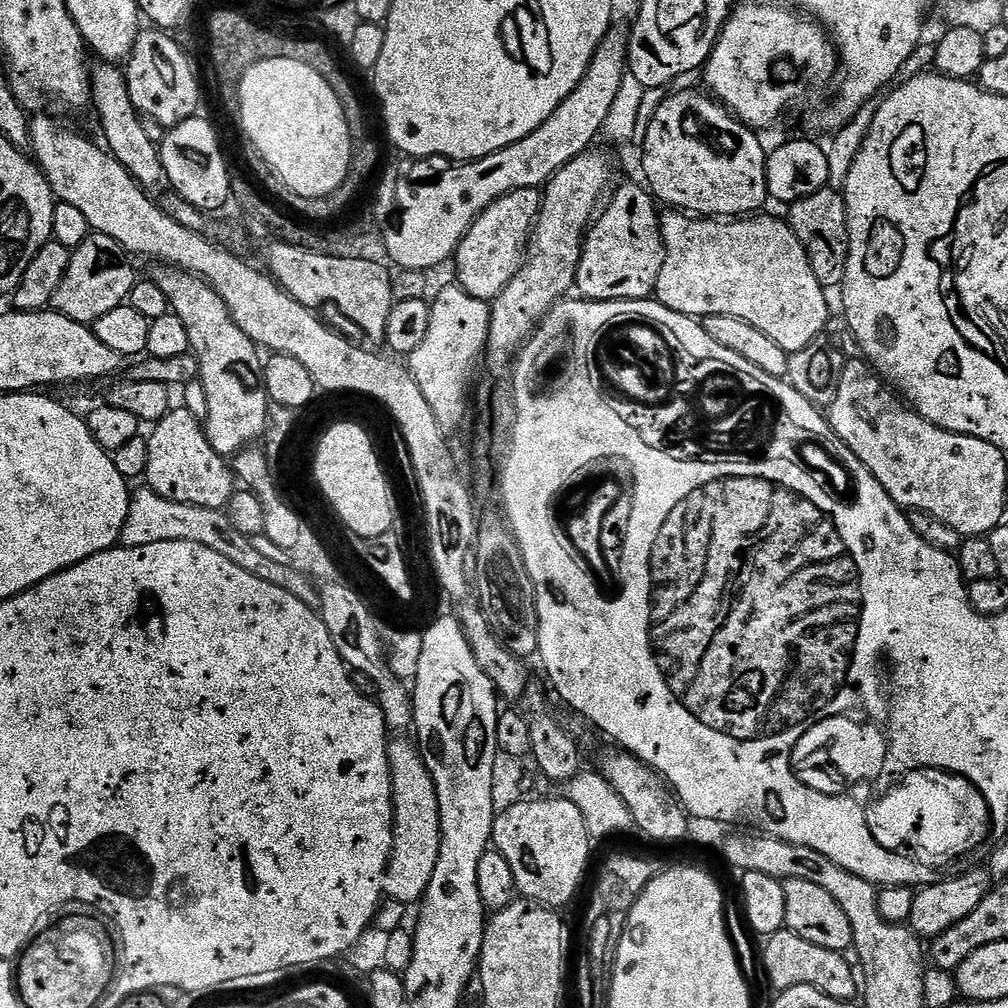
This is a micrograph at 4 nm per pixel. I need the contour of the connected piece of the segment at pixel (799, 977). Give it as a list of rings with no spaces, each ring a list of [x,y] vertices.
[[[781,930],[763,941],[764,972],[770,983],[781,993],[794,986],[810,986],[818,989],[835,1000],[855,1001],[858,996],[858,972],[848,965],[848,956],[834,950],[822,950],[822,946],[814,946],[814,942],[806,942],[806,938],[798,938],[798,934]]]

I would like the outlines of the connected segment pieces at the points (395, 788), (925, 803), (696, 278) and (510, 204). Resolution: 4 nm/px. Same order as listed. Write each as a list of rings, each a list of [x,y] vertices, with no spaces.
[[[396,738],[388,745],[392,771],[392,857],[384,875],[384,892],[393,900],[412,906],[423,897],[436,865],[438,809],[436,787],[415,743]]]
[[[921,769],[866,810],[870,832],[884,849],[908,849],[924,868],[939,870],[974,849],[990,833],[988,802],[969,780],[937,769]]]
[[[668,210],[660,218],[660,241],[664,244],[664,261],[654,293],[662,306],[678,314],[703,318],[726,314],[742,318],[750,326],[762,330],[766,338],[778,342],[782,350],[794,353],[821,339],[820,331],[828,324],[829,293],[814,278],[802,242],[794,234],[787,219],[753,214],[747,218],[697,218],[679,210]]]
[[[541,189],[514,190],[493,202],[460,239],[454,257],[454,280],[471,298],[487,302],[496,300],[510,282],[510,278],[518,274],[520,265],[524,262],[532,226],[540,212],[541,199]]]

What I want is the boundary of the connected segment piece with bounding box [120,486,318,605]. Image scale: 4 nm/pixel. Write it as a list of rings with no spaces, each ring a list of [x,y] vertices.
[[[141,486],[131,493],[132,501],[130,510],[126,514],[126,526],[122,526],[120,544],[125,548],[134,546],[150,546],[150,542],[198,542],[198,546],[207,546],[222,558],[230,558],[234,566],[242,566],[242,570],[250,570],[258,578],[266,582],[274,582],[274,586],[282,586],[282,590],[290,590],[294,598],[302,602],[315,605],[318,600],[318,592],[313,581],[303,572],[294,569],[283,559],[275,560],[267,556],[260,548],[255,548],[249,537],[238,534],[234,526],[230,526],[230,518],[227,511],[219,508],[207,508],[206,506],[190,506],[182,502],[170,502],[170,498],[162,498],[153,488]]]

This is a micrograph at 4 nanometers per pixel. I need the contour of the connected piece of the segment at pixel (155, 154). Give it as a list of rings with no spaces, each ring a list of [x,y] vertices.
[[[100,62],[97,68],[91,69],[92,77],[92,103],[96,108],[96,116],[100,119],[100,128],[104,131],[103,143],[107,151],[136,179],[137,184],[145,190],[153,190],[161,183],[165,183],[164,167],[160,161],[160,149],[157,141],[152,141],[152,136],[147,132],[145,121],[142,119],[136,107],[130,102],[128,93],[128,77],[120,72],[115,63]]]

